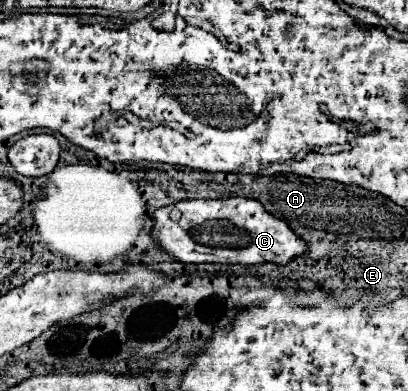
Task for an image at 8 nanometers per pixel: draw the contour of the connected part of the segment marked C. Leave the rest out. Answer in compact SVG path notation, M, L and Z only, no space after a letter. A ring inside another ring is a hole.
M218 198L218 200L184 200L174 206L156 210L152 240L162 250L186 264L290 264L308 252L308 244L280 218L274 218L254 198Z

